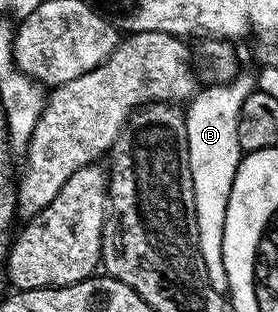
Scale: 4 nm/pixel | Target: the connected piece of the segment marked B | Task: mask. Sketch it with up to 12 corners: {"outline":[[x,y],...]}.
{"outline":[[257,73],[202,88],[184,110],[199,251],[228,294],[223,227],[239,111]]}

